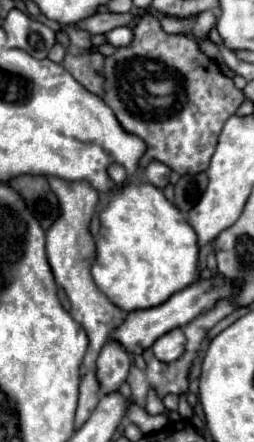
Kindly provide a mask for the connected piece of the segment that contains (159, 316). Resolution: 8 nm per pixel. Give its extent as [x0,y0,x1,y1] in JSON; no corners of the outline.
[112,276,234,354]

